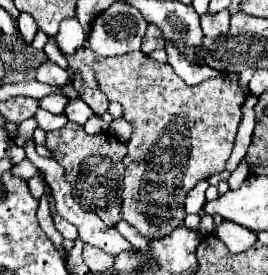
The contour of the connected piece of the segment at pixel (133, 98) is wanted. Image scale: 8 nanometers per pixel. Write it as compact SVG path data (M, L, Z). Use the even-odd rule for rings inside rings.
M76 49L74 55L62 53L70 69L88 65L96 71L100 89L110 101L118 101L124 107L124 119L132 123L134 131L124 157L124 193L122 193L122 219L136 227L142 237L156 239L174 231L184 221L184 199L186 193L202 179L226 169L226 161L234 147L234 137L240 125L240 105L246 97L246 89L240 85L238 75L224 73L224 77L206 79L198 87L186 85L168 63L150 61L142 51L120 57L96 57L92 49Z

